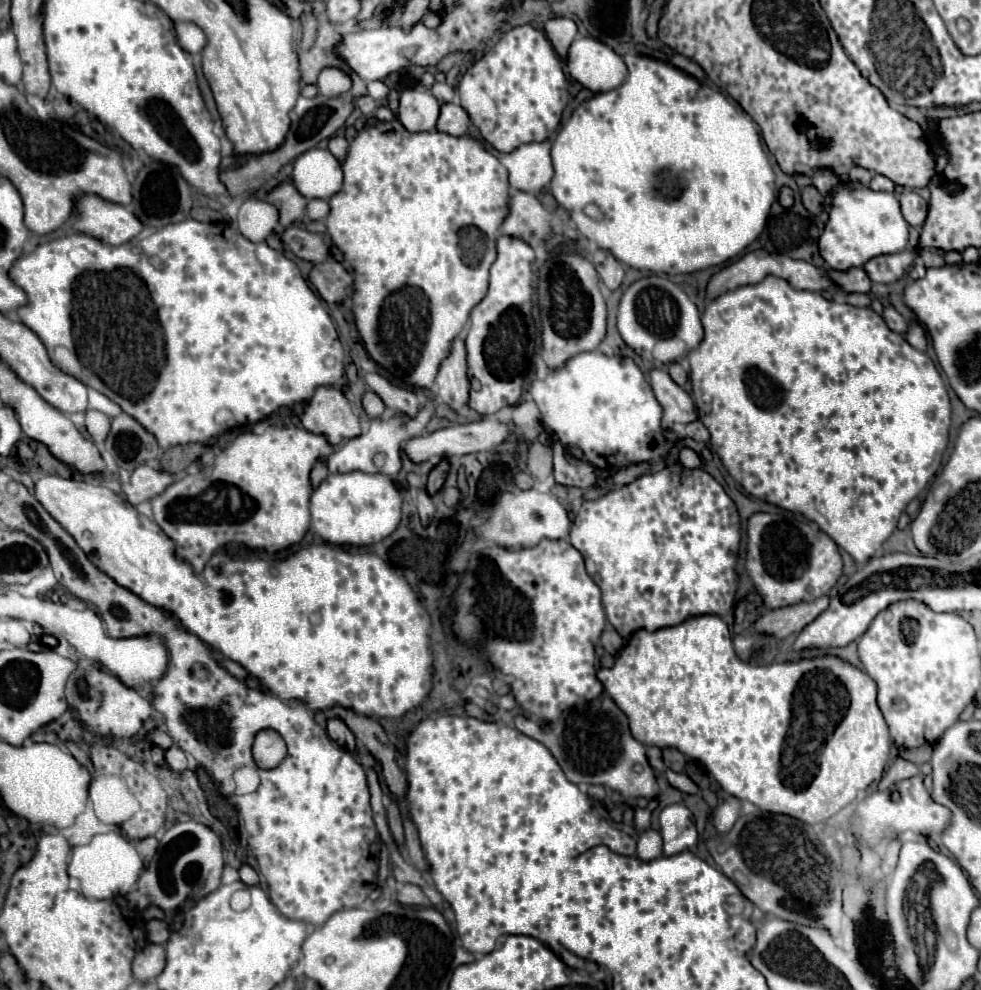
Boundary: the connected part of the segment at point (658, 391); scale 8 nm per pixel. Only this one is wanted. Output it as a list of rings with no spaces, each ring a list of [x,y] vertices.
[[[661,368],[651,370],[651,386],[653,386],[657,402],[663,406],[665,422],[689,424],[697,420],[697,412],[695,412],[695,404],[691,396],[681,386],[677,386],[665,370]]]

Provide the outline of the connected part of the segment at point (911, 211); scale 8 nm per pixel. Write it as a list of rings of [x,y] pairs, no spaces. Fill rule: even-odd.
[[[903,190],[901,196],[899,196],[899,202],[901,202],[903,218],[913,228],[923,226],[923,222],[927,218],[927,202],[917,192],[913,192],[913,190]]]

